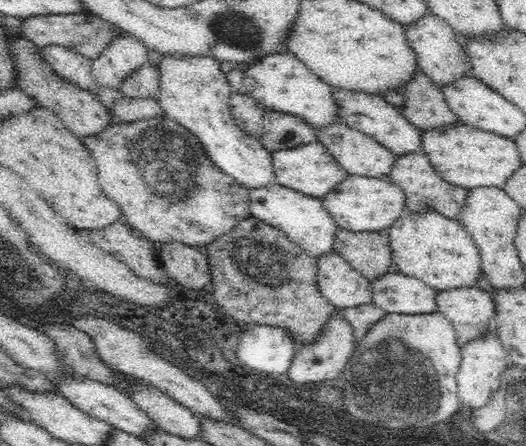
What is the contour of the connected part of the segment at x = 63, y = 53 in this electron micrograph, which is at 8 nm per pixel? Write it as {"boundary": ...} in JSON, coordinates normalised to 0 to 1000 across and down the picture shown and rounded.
{"boundary":[[[91,101],[74,108],[74,114],[80,132],[124,182],[162,202],[177,204],[183,197],[171,161],[175,135],[167,128],[118,101]]]}

